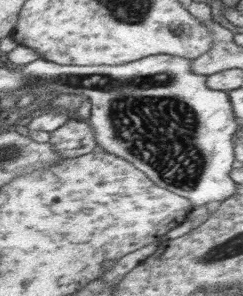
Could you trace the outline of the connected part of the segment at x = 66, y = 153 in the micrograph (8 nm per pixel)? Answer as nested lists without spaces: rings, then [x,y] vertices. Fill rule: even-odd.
[[[69,119],[50,134],[49,142],[62,158],[78,157],[96,150],[95,133],[88,121]]]

